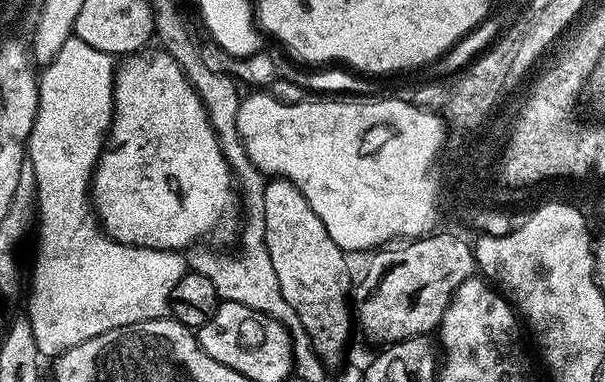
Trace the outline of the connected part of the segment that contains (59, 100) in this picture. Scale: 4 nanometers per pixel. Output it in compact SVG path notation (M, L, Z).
M72 35L66 39L61 46L61 51L53 56L48 65L42 66L41 76L39 77L39 106L35 122L31 128L31 134L27 140L26 160L31 161L33 173L36 175L36 198L37 198L37 227L39 223L39 250L35 253L35 266L31 269L31 294L27 297L27 309L25 316L31 321L33 327L33 339L37 343L40 354L44 358L54 359L60 353L69 351L74 345L85 343L105 331L113 331L117 327L125 327L133 323L141 323L149 319L168 316L171 307L171 292L173 287L189 272L189 261L182 252L175 251L170 255L160 255L150 249L144 249L137 245L122 245L120 241L113 240L107 236L102 228L97 224L97 218L93 212L93 206L89 200L89 186L91 175L95 171L95 165L99 162L99 156L103 154L107 134L111 131L111 116L115 100L113 91L115 90L115 71L117 61L114 56L102 53L89 44L82 41L77 36Z

